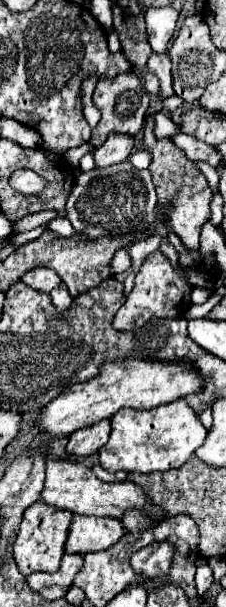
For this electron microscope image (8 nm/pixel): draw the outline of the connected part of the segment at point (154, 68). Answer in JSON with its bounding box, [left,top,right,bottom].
[146,51,172,91]

